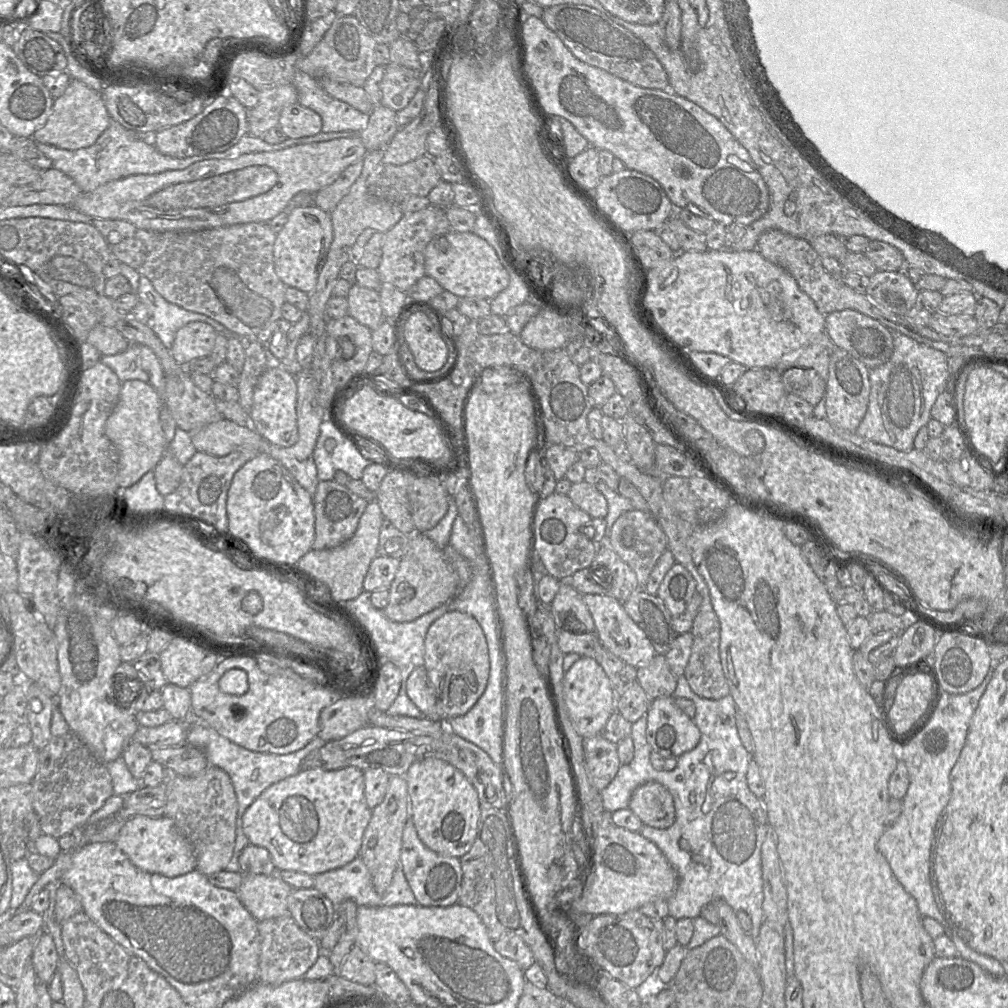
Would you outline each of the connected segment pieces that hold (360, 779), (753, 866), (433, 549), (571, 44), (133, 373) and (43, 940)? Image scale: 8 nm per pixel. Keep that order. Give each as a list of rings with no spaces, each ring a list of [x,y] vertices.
[[[347,766],[337,770],[324,770],[322,768],[301,769],[297,774],[289,776],[265,789],[254,802],[246,809],[242,818],[244,834],[249,842],[256,846],[266,848],[271,854],[276,870],[289,870],[304,872],[315,876],[320,873],[333,870],[346,865],[359,856],[360,847],[364,831],[371,818],[371,809],[368,807],[364,796],[364,776],[363,771],[354,767]]]
[[[684,675],[677,678],[673,693],[674,698],[686,698],[695,705],[693,721],[700,731],[701,738],[697,746],[683,753],[672,771],[656,770],[650,762],[652,749],[646,739],[647,715],[643,715],[631,726],[634,756],[629,764],[621,765],[613,780],[600,792],[606,813],[628,808],[634,790],[640,785],[654,781],[665,786],[671,793],[675,807],[675,821],[666,829],[642,826],[639,833],[653,842],[663,853],[677,874],[678,883],[675,892],[667,899],[668,915],[676,920],[690,918],[693,920],[693,934],[686,950],[692,950],[720,934],[720,926],[712,924],[700,916],[704,905],[718,900],[725,901],[735,912],[745,911],[752,923],[751,936],[757,939],[763,912],[763,881],[761,869],[761,846],[768,832],[768,819],[763,799],[756,797],[746,781],[748,765],[753,755],[748,753],[738,735],[736,728],[736,705],[729,694],[720,699],[706,699],[695,694]]]
[[[424,533],[411,535],[407,552],[400,559],[400,565],[389,587],[389,603],[383,610],[393,622],[411,622],[450,602],[457,594],[457,575],[440,549]]]
[[[562,4],[544,8],[541,19],[580,61],[638,87],[669,89],[667,73],[649,47],[598,10],[586,5]]]
[[[129,344],[124,352],[116,355],[102,355],[100,361],[111,368],[122,383],[128,380],[140,380],[148,383],[148,375],[141,367],[140,346],[144,345]]]
[[[42,931],[34,948],[31,963],[39,979],[48,986],[57,971],[60,957],[51,935]]]

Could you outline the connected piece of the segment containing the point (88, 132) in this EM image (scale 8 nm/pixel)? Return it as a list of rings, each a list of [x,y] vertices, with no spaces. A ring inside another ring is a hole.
[[[71,79],[63,95],[54,99],[52,112],[45,125],[36,130],[32,137],[59,149],[77,150],[91,146],[108,128],[111,120],[101,93],[77,79]]]

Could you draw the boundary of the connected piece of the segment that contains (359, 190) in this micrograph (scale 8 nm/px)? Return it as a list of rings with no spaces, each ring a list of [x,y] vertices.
[[[358,177],[354,184],[351,186],[347,195],[345,195],[341,201],[337,204],[337,206],[329,212],[332,227],[333,227],[333,241],[330,245],[327,258],[338,259],[342,255],[347,255],[349,253],[350,260],[350,249],[354,245],[358,236],[365,229],[373,229],[376,232],[386,233],[393,226],[395,226],[403,217],[403,211],[400,208],[400,204],[390,203],[388,201],[379,200],[374,196],[370,195],[367,191],[366,180],[364,178]]]

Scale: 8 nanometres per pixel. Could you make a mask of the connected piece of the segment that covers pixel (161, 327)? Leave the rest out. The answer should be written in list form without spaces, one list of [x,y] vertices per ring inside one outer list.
[[[139,275],[137,296],[149,309],[148,327],[169,350],[176,332],[189,322],[205,322],[212,326],[216,332],[227,331],[222,324],[206,315],[186,310],[168,302],[155,290],[151,281],[144,275]]]

